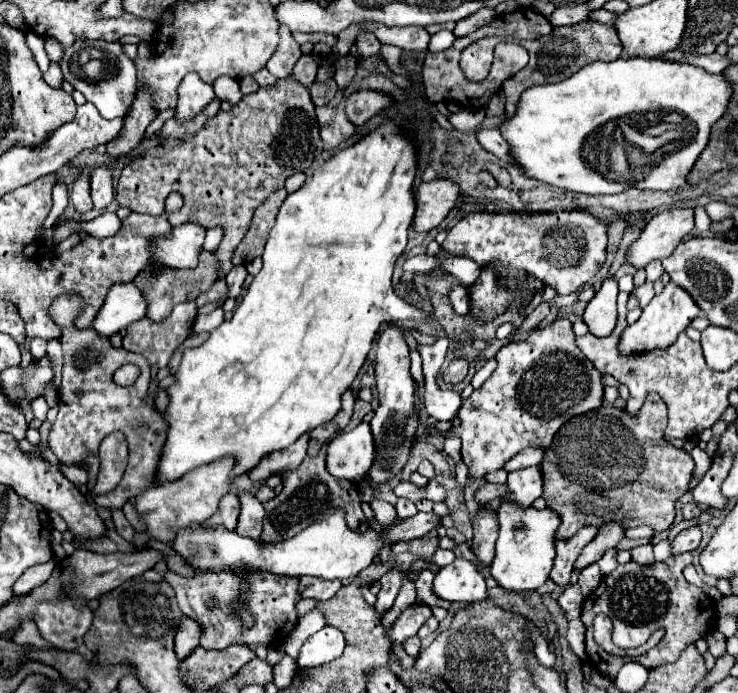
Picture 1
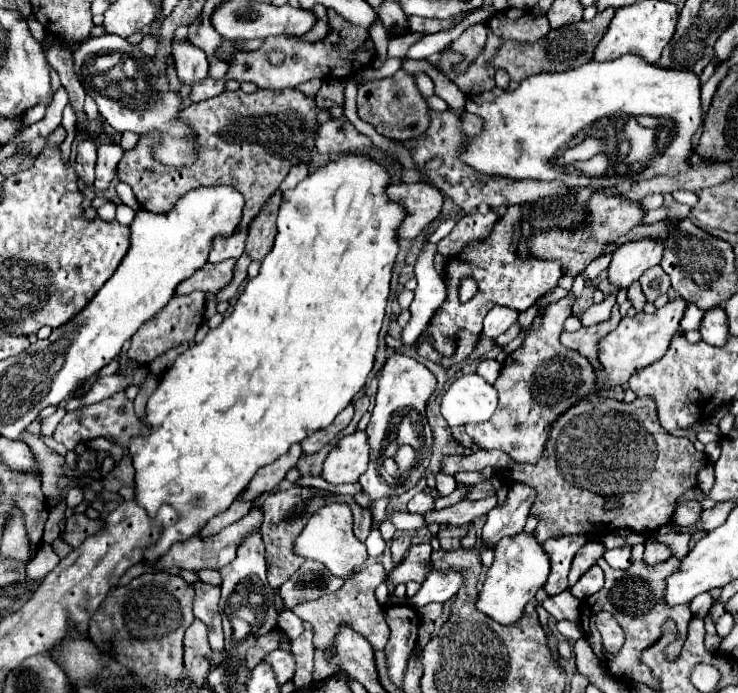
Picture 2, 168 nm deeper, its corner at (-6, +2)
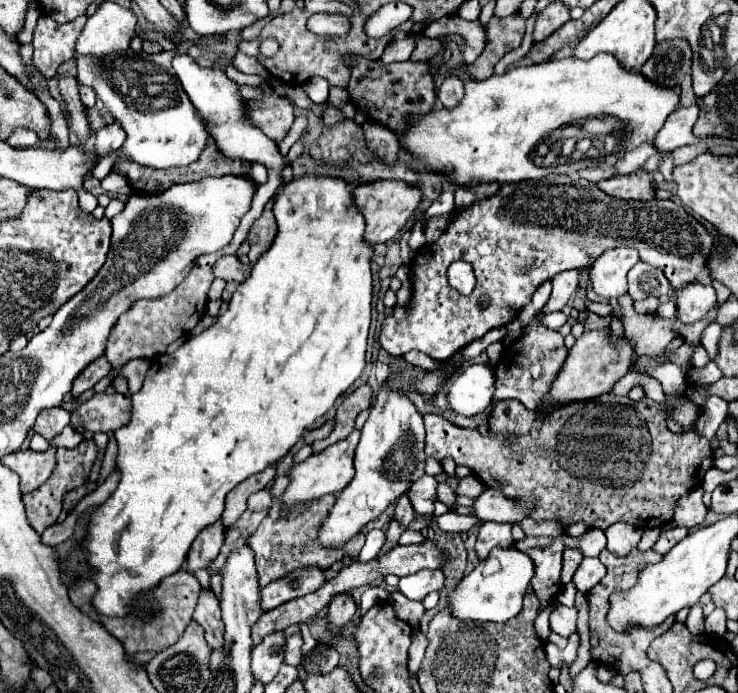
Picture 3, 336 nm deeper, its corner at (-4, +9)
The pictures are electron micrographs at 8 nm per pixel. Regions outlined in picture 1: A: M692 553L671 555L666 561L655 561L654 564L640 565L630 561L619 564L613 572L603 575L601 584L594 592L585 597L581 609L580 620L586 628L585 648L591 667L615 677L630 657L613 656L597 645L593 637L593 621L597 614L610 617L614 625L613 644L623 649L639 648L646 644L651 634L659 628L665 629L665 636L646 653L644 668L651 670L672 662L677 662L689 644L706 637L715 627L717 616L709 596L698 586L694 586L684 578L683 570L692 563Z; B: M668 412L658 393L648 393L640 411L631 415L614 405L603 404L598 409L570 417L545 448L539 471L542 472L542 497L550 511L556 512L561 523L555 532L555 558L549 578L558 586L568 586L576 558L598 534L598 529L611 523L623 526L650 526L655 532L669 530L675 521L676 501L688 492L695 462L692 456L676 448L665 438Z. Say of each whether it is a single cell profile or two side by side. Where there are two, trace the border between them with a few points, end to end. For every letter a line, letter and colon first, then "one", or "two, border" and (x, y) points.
A: one
B: two, border (597, 529), (594, 526), (586, 525), (570, 537), (555, 539)

